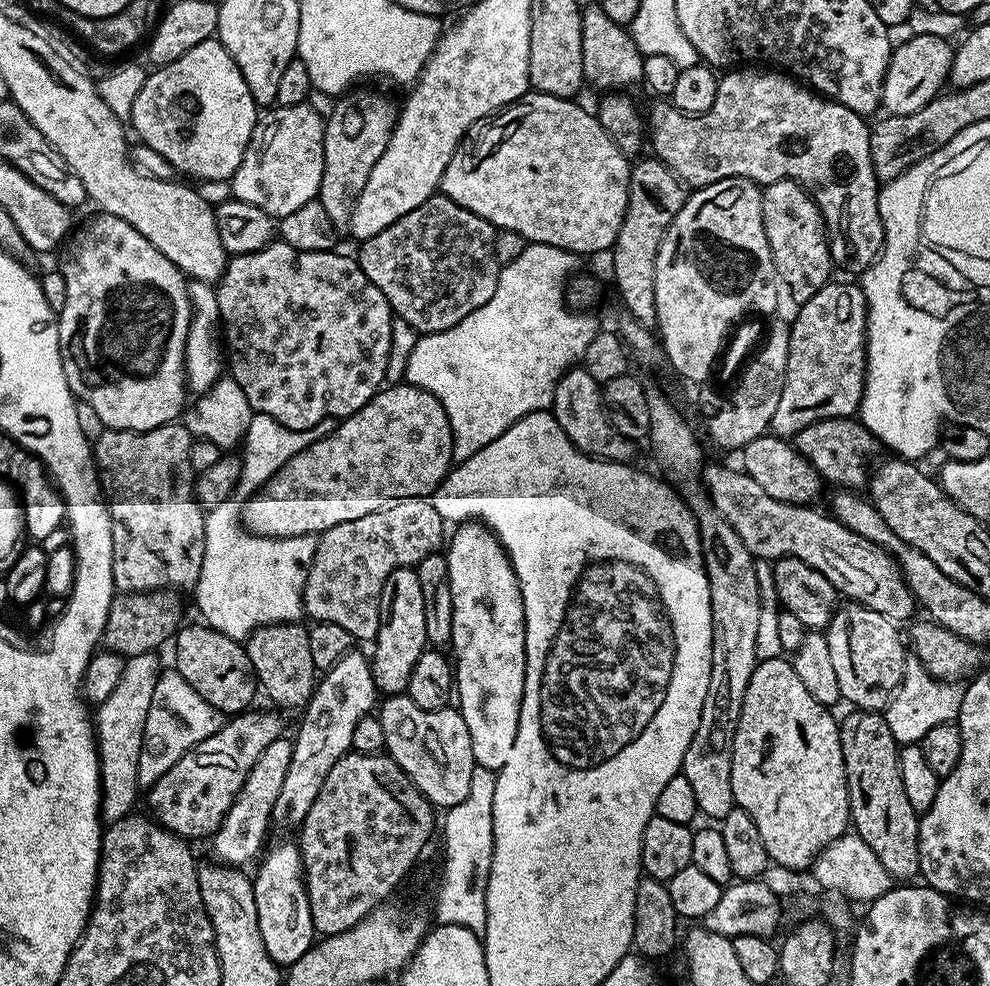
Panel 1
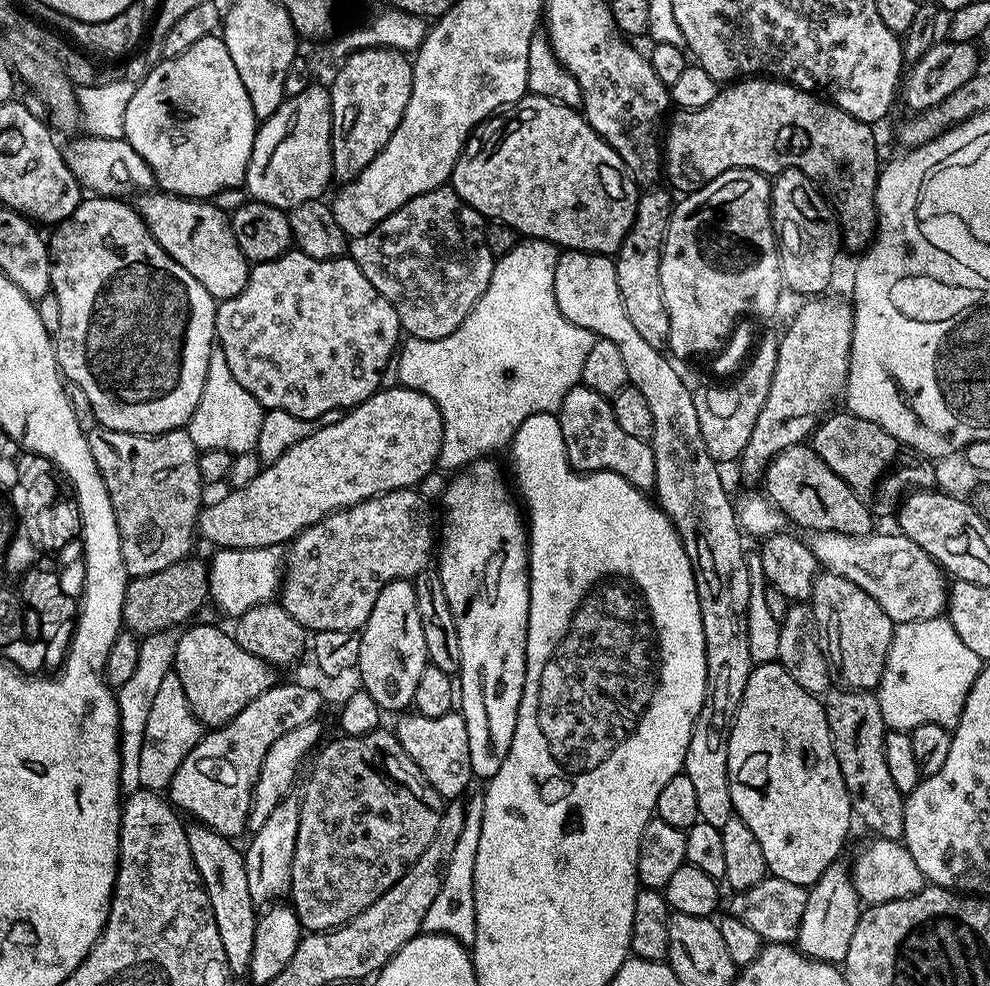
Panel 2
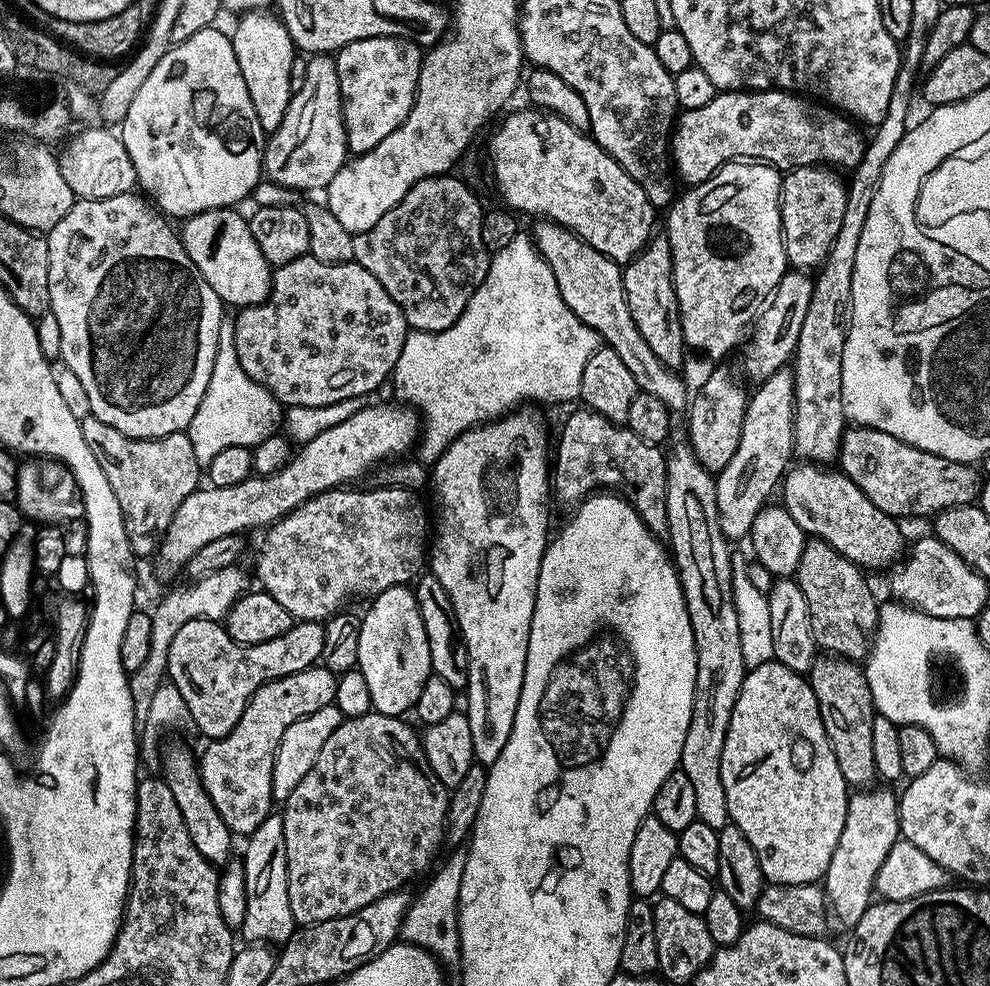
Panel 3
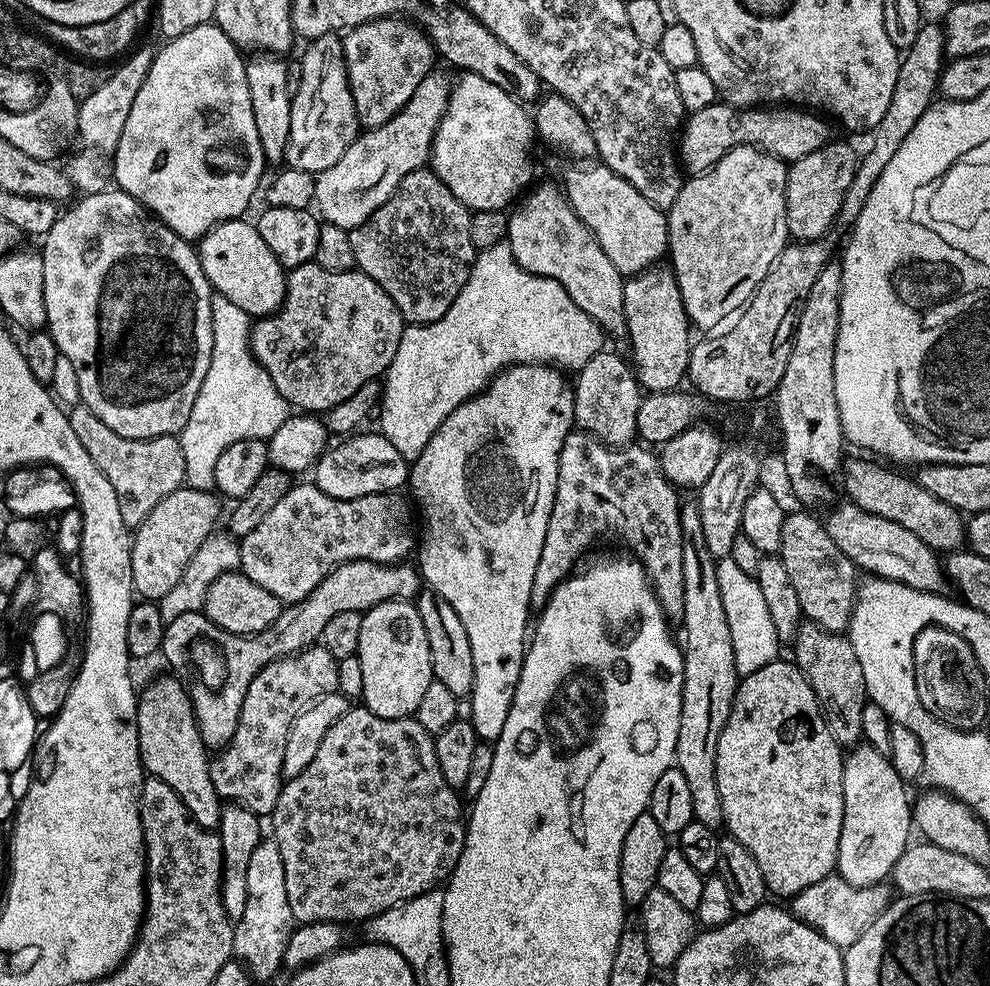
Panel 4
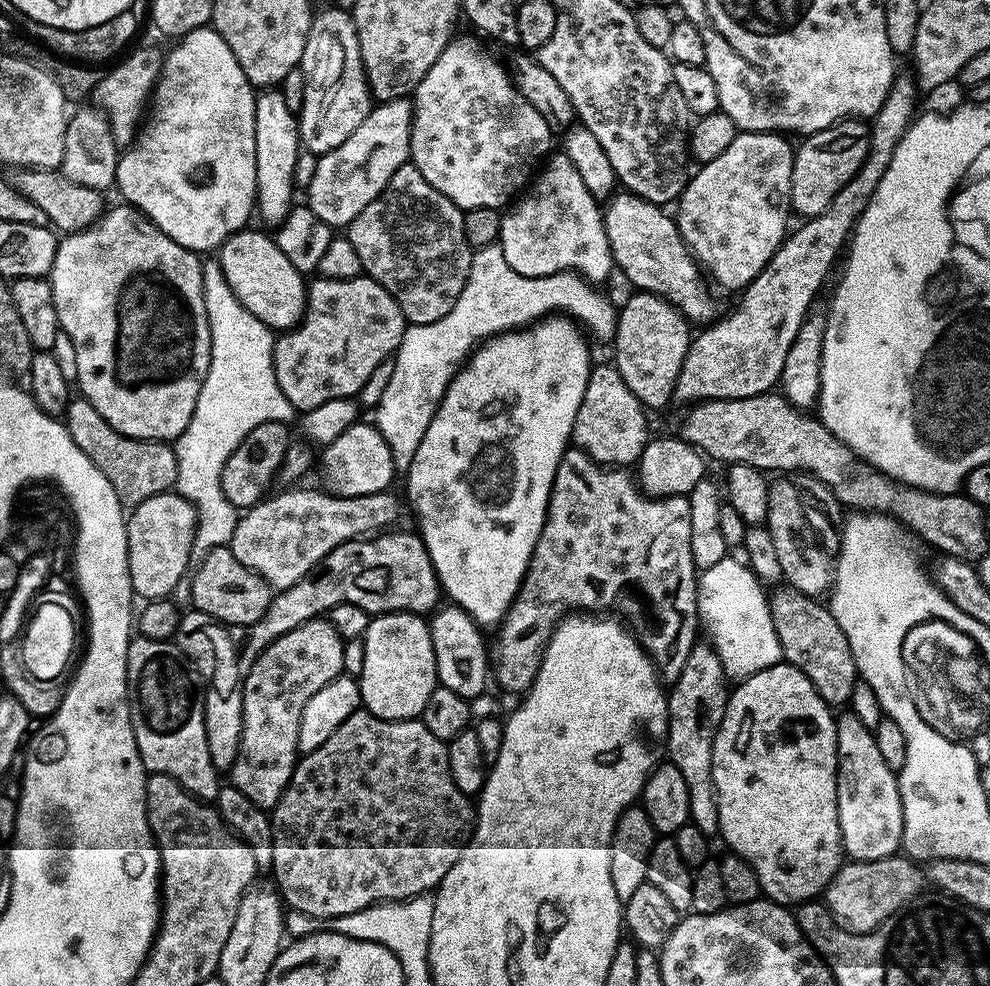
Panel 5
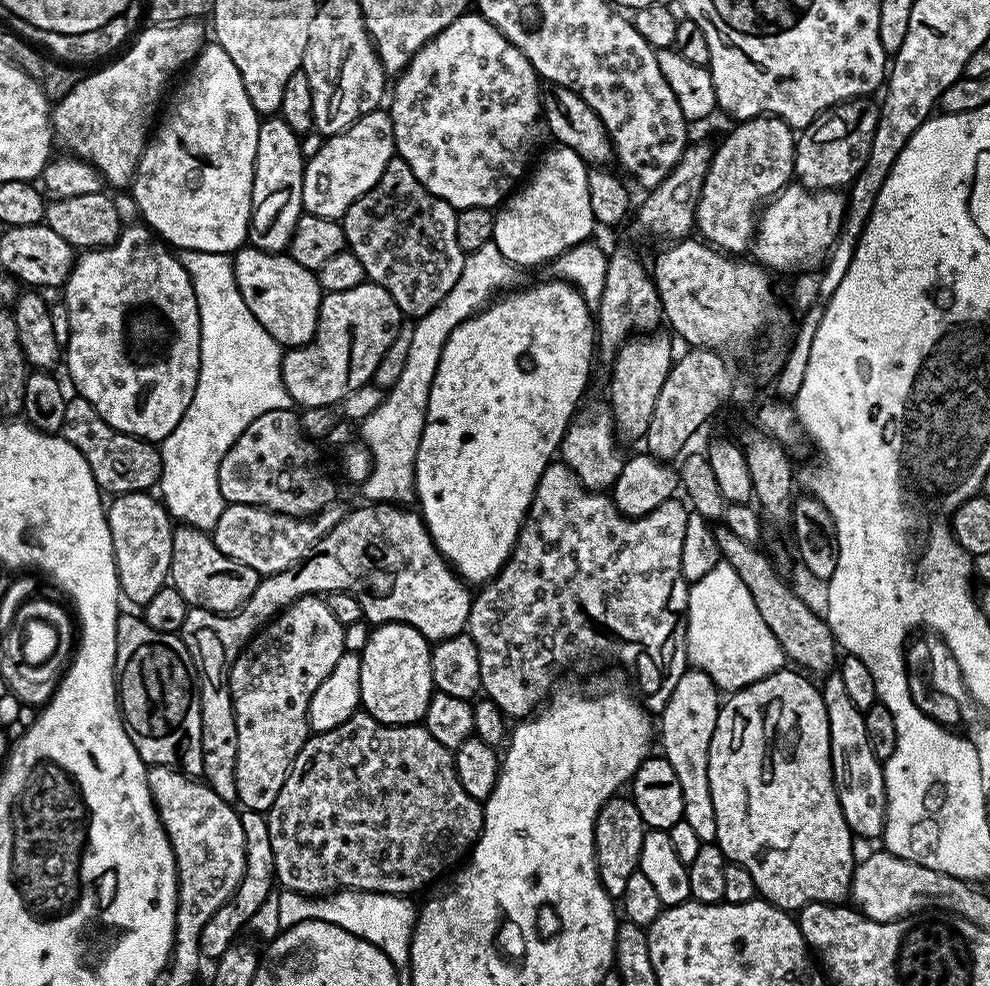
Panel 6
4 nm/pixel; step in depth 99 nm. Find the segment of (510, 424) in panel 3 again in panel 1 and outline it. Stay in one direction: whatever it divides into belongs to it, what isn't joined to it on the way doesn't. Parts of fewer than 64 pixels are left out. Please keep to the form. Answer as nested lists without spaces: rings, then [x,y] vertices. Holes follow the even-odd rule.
[[[465,522],[455,529],[456,533],[452,536],[446,544],[446,555],[448,557],[448,565],[450,566],[450,598],[454,602],[454,626],[452,627],[452,643],[450,645],[451,651],[456,651],[454,655],[454,692],[458,697],[458,711],[462,714],[462,718],[466,722],[466,730],[470,730],[470,746],[474,746],[474,758],[477,765],[482,768],[490,768],[493,770],[499,770],[502,766],[506,766],[506,762],[510,759],[510,753],[514,746],[514,738],[518,734],[518,722],[520,721],[520,702],[524,696],[524,675],[526,674],[526,630],[524,629],[524,607],[522,606],[522,596],[520,594],[520,583],[516,580],[516,574],[512,571],[512,562],[504,555],[504,547],[500,544],[500,539],[493,534],[490,528],[485,528],[483,524],[479,522]]]

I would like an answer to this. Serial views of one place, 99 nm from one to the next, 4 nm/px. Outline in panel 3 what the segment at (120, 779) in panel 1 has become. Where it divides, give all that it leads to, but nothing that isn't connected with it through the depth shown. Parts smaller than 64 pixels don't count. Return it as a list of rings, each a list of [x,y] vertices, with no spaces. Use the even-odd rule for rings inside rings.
[[[240,566],[222,568],[214,574],[193,579],[188,583],[192,584],[186,585],[185,588],[174,589],[169,596],[164,596],[157,602],[156,609],[151,609],[150,655],[146,658],[142,670],[131,673],[128,678],[137,721],[144,721],[150,710],[150,701],[153,700],[154,694],[158,694],[162,690],[163,684],[160,683],[165,683],[166,680],[170,642],[174,642],[178,630],[182,630],[182,626],[186,626],[186,622],[195,620],[223,621],[234,606],[236,599],[243,596],[246,591],[244,572]]]

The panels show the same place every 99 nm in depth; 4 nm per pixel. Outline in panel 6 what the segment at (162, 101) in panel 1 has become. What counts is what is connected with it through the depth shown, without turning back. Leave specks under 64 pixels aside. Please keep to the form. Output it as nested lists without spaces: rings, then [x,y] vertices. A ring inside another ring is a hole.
[[[212,42],[198,53],[196,59],[192,61],[187,69],[188,77],[184,80],[184,85],[176,92],[176,97],[172,100],[172,105],[168,108],[168,117],[164,121],[161,119],[155,125],[151,133],[148,145],[140,155],[140,165],[136,168],[136,175],[132,178],[130,191],[132,191],[132,200],[136,203],[136,208],[141,212],[143,223],[151,228],[161,240],[167,242],[173,249],[187,250],[189,252],[226,252],[235,253],[237,248],[245,247],[248,239],[248,223],[252,217],[252,198],[255,174],[255,155],[258,147],[258,132],[261,117],[258,115],[256,107],[250,102],[246,94],[246,86],[242,86],[242,74],[238,74],[238,66],[222,50],[222,46]]]

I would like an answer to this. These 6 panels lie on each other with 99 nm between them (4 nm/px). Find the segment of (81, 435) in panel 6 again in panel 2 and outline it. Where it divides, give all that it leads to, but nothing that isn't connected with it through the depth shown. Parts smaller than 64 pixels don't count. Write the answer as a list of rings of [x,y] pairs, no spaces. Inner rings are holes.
[[[92,426],[86,435],[114,506],[129,577],[158,574],[174,562],[189,559],[193,555],[192,535],[198,532],[202,485],[198,474],[200,452],[187,430],[176,428],[157,436],[143,436]]]

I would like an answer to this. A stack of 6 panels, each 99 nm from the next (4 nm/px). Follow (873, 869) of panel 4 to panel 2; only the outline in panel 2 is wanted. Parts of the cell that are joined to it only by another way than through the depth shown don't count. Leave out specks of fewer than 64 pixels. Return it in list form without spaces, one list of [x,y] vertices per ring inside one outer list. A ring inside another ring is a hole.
[[[844,862],[831,864],[808,888],[806,914],[802,914],[795,947],[812,960],[839,965],[846,958],[846,950],[850,950],[850,938],[854,938],[854,926],[858,926],[861,911],[862,901],[856,893],[849,865]]]

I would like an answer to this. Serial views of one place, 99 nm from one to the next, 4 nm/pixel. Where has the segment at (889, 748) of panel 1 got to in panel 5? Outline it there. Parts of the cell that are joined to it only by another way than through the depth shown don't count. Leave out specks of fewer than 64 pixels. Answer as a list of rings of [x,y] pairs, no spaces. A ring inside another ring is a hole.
[[[780,586],[771,593],[768,605],[774,618],[774,630],[778,630],[783,659],[802,670],[802,674],[810,678],[814,690],[818,690],[818,694],[830,706],[847,705],[858,682],[854,654],[850,654],[850,642],[846,642],[842,626],[834,622],[831,607],[824,605],[823,608],[820,603],[819,599],[798,590]]]

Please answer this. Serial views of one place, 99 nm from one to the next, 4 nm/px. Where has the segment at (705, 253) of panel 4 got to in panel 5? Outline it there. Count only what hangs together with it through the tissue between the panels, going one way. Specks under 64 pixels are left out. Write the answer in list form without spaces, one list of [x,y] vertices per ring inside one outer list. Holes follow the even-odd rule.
[[[741,132],[710,162],[699,165],[691,173],[684,193],[675,205],[674,219],[684,239],[684,245],[692,252],[696,263],[710,277],[717,289],[739,293],[748,287],[760,271],[770,262],[772,255],[779,250],[789,231],[788,216],[792,212],[793,145],[788,145],[778,132]]]

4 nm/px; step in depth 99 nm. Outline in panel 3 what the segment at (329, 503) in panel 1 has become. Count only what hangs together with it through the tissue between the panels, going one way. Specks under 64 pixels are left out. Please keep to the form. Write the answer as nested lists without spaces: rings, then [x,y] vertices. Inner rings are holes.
[[[396,402],[391,403],[369,403],[362,410],[358,410],[358,414],[346,418],[346,422],[338,422],[338,426],[330,426],[330,430],[322,430],[322,434],[318,434],[318,438],[306,442],[289,459],[288,464],[273,476],[253,475],[252,479],[242,482],[238,486],[222,486],[221,488],[201,486],[197,488],[190,494],[190,498],[186,498],[186,502],[182,502],[182,506],[178,506],[170,526],[164,531],[158,545],[158,555],[155,557],[157,570],[164,576],[172,576],[179,568],[181,571],[188,565],[190,558],[194,558],[194,554],[198,554],[198,550],[202,550],[202,546],[207,546],[209,542],[214,542],[217,538],[248,534],[251,528],[267,529],[286,514],[290,514],[296,508],[301,508],[310,498],[328,492],[332,488],[351,485],[353,483],[351,480],[366,475],[368,471],[371,473],[377,466],[395,461],[397,458],[407,457],[411,453],[408,451],[411,448],[413,451],[417,447],[422,435],[422,421],[415,408],[401,406]]]

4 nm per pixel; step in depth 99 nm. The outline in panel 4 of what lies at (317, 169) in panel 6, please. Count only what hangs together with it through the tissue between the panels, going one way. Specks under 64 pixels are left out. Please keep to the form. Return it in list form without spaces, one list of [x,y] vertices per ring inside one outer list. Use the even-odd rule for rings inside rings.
[[[439,70],[429,72],[426,78],[422,78],[418,90],[414,90],[410,102],[406,102],[406,106],[398,114],[394,114],[390,122],[377,128],[369,128],[363,134],[357,135],[356,141],[348,147],[346,154],[342,154],[342,158],[338,158],[338,162],[334,162],[334,166],[330,166],[315,177],[314,204],[319,215],[327,223],[347,230],[357,228],[362,222],[366,222],[366,218],[370,218],[370,214],[374,214],[374,210],[378,210],[378,206],[382,206],[382,202],[390,198],[390,194],[394,194],[394,190],[400,185],[402,178],[406,178],[406,174],[429,163],[432,155],[432,139],[448,105],[449,91],[450,80],[447,80]]]

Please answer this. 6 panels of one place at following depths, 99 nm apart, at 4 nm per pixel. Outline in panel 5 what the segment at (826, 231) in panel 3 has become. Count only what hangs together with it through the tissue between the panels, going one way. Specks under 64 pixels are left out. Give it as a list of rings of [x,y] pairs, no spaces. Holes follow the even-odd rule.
[[[860,118],[841,120],[832,124],[826,130],[818,130],[812,136],[805,136],[799,142],[792,158],[792,181],[790,194],[792,195],[792,212],[800,216],[820,216],[836,200],[836,195],[855,178],[864,168],[864,160],[868,157],[868,129],[869,125]]]

